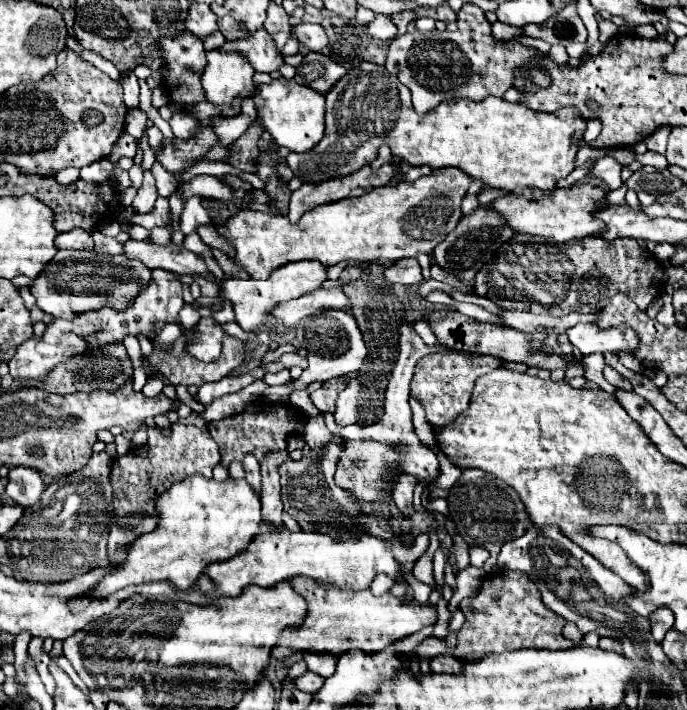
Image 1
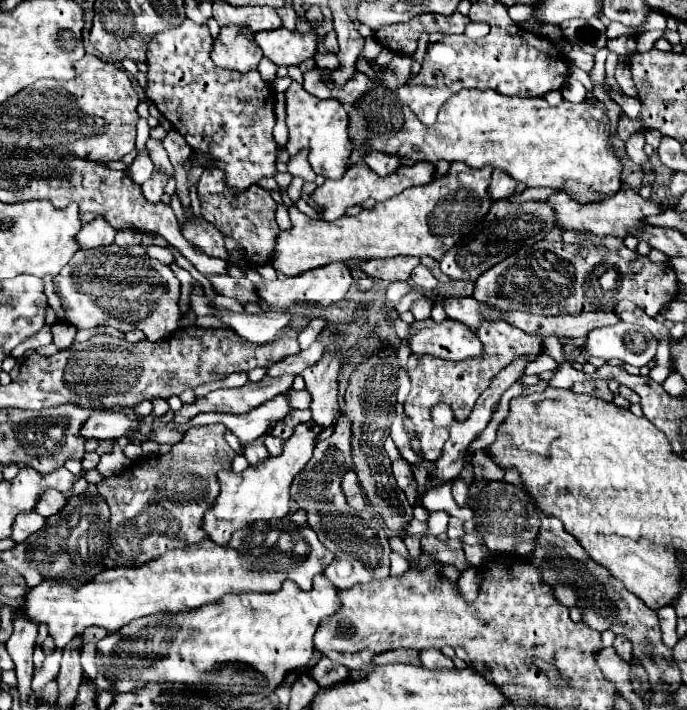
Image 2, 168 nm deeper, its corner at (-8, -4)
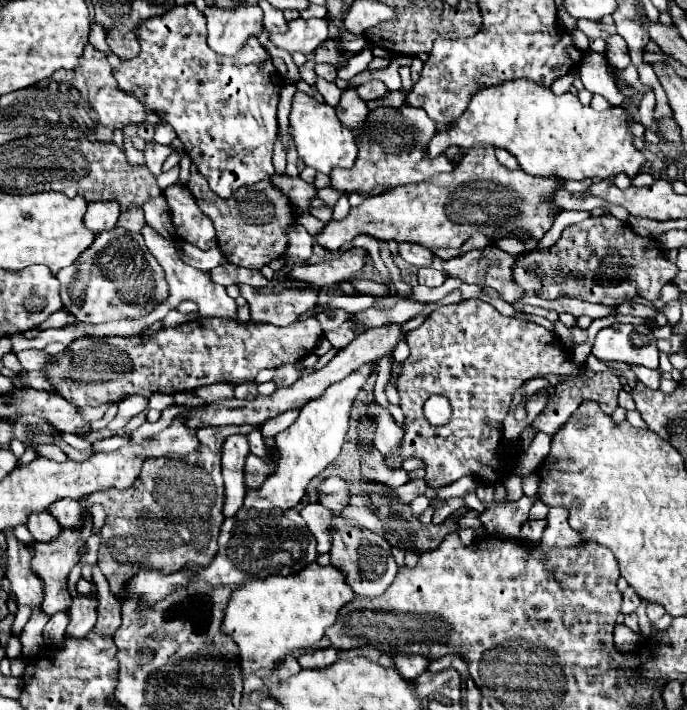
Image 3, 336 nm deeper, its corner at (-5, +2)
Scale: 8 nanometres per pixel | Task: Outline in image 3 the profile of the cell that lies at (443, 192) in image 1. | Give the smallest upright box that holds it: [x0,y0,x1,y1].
[313,146,557,252]

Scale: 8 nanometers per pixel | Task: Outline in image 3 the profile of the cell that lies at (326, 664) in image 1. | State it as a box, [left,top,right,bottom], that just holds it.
[299,648,337,668]

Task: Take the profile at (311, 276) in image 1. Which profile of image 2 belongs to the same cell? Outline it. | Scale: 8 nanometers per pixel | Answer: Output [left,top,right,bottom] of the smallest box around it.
[246,264,352,310]

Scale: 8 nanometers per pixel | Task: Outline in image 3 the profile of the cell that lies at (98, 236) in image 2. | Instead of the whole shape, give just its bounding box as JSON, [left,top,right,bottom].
[83,202,119,234]

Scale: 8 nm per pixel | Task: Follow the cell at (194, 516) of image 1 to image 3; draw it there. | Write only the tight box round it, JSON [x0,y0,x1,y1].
[243,364,371,512]

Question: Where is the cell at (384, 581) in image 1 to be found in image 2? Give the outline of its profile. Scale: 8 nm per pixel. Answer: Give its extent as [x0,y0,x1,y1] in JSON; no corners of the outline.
[390,552,410,576]

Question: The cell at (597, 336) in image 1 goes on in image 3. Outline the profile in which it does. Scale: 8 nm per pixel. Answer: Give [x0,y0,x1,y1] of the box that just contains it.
[593,324,659,368]

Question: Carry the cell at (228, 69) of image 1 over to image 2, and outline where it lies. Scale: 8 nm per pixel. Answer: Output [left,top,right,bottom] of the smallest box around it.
[212,26,262,72]

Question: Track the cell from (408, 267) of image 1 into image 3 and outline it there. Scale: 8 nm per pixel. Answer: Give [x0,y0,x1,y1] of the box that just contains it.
[419,268,445,286]

